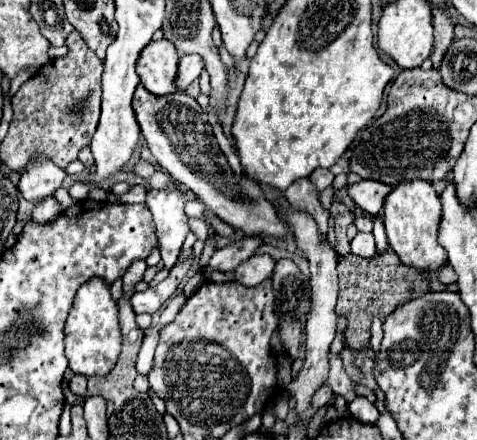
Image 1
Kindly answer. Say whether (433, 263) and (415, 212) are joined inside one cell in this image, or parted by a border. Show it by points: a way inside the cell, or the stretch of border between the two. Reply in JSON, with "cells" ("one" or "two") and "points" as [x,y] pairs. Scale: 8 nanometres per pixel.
{"cells":"one","points":[[421,238]]}

